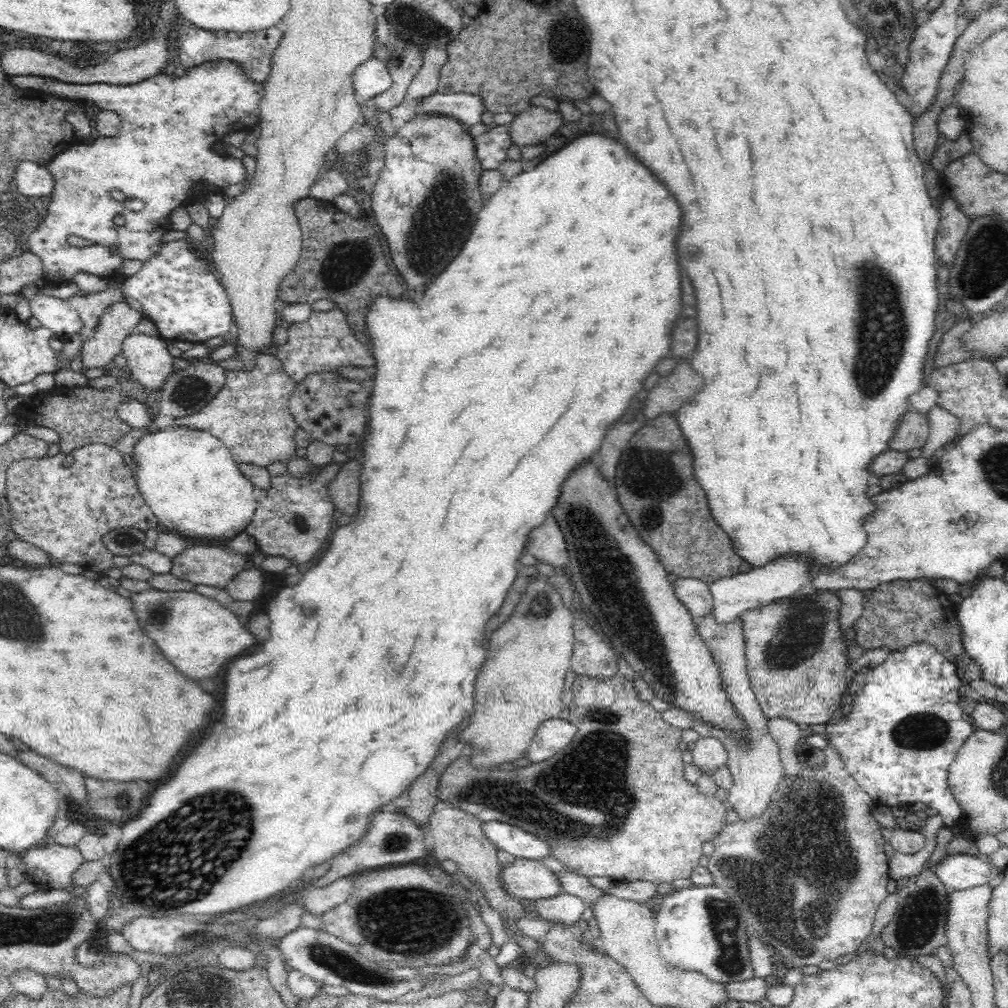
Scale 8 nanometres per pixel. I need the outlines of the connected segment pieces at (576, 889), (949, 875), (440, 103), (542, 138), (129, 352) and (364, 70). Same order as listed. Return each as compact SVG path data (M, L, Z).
M554 857L546 858L544 865L552 869L554 873L560 875L562 892L570 893L581 898L586 906L594 906L602 896L606 896L604 890L600 890L594 884L592 878L578 875L578 873L569 870L564 864L558 862L558 859Z
M975 852L947 855L936 865L935 873L949 890L968 890L988 883L990 864Z
M436 93L432 97L424 98L420 102L418 113L446 113L461 120L466 127L480 122L482 114L486 112L484 97L478 94Z
M530 106L508 124L511 144L518 148L542 145L562 126L560 116L562 115L558 112L540 106Z
M141 332L128 335L121 346L127 367L134 380L141 384L147 394L156 394L173 369L173 357L168 350L168 339Z
M370 58L354 71L353 86L356 102L361 108L372 98L386 92L392 86L392 78L384 62Z

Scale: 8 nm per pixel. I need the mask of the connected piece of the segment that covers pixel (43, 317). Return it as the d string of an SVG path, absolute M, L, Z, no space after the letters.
M32 285L24 286L18 294L19 298L28 300L32 311L32 320L45 326L50 332L61 338L78 334L83 322L78 312L69 304L68 299L54 296L40 296L39 289Z

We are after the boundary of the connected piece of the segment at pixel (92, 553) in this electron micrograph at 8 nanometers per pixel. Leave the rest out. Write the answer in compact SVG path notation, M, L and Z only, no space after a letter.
M106 443L87 444L69 453L60 450L55 456L20 459L5 470L6 496L10 512L10 529L20 540L42 549L61 564L76 564L100 575L114 567L113 552L106 550L102 536L114 528L156 529L158 516L146 505L133 472L115 447Z

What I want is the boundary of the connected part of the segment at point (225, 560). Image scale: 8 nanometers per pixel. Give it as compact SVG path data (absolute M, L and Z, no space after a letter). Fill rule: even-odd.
M193 546L185 548L172 560L174 576L195 585L225 588L236 574L246 571L242 554L230 552L224 547Z

